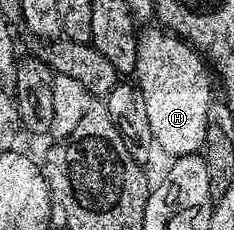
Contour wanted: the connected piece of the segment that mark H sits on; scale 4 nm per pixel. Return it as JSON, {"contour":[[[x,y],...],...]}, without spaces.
{"contour":[[[157,29],[143,31],[137,37],[134,80],[142,90],[142,98],[146,98],[146,114],[150,118],[155,147],[159,151],[161,148],[168,158],[194,156],[206,142],[214,103],[214,80],[209,65],[193,46],[173,33]]]}

